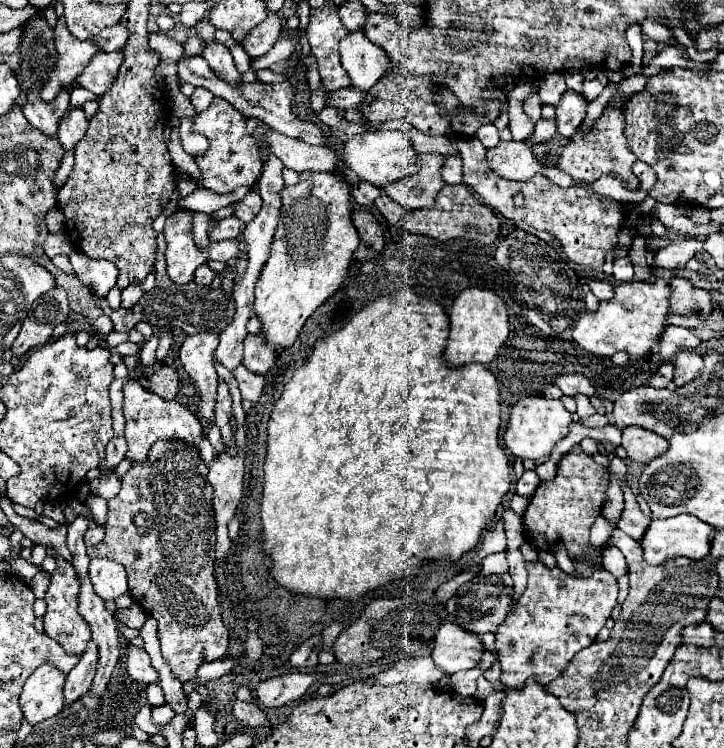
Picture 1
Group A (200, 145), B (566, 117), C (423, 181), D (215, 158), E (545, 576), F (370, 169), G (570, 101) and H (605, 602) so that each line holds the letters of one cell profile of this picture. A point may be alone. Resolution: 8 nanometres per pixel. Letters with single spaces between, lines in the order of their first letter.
A
B G
C
D
E H
F

